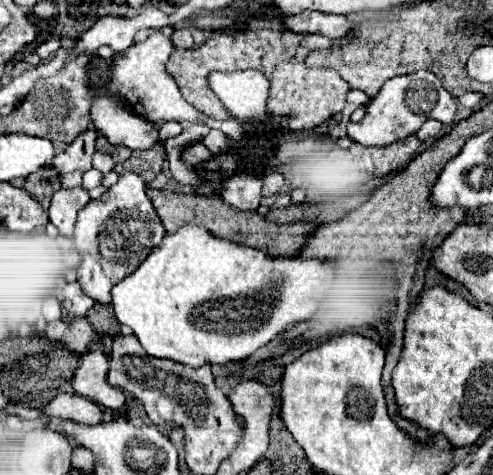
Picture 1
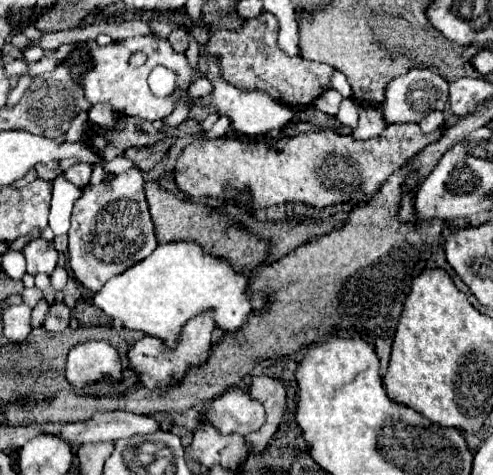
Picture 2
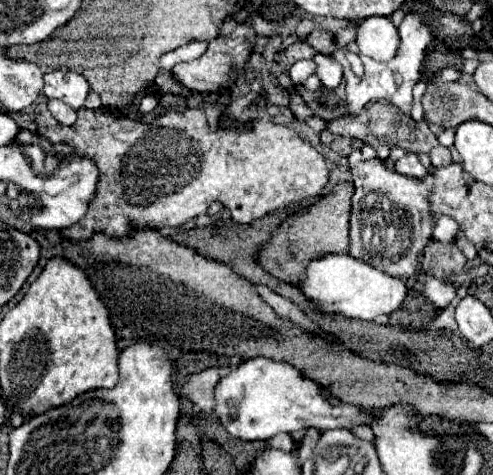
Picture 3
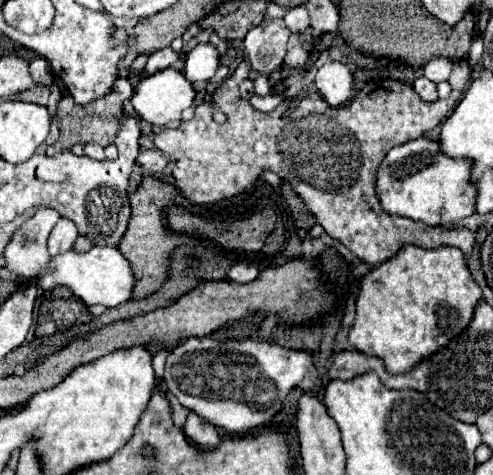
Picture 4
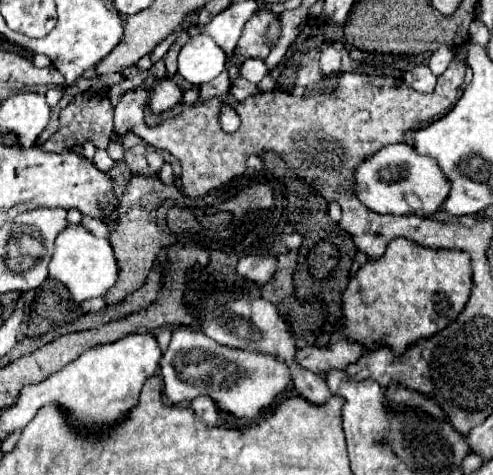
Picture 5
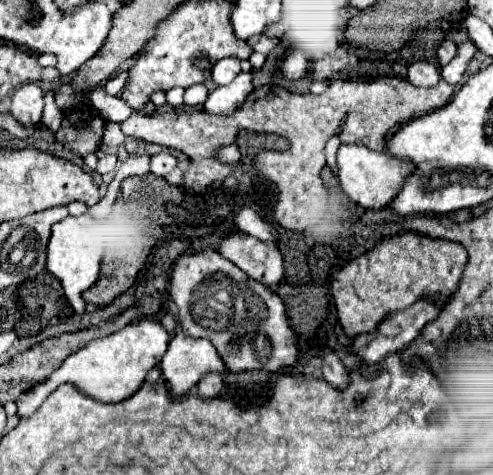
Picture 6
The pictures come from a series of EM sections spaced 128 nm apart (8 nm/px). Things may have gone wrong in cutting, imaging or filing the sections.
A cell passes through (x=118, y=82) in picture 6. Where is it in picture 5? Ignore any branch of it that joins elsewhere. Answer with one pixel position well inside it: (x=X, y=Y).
(x=161, y=49)

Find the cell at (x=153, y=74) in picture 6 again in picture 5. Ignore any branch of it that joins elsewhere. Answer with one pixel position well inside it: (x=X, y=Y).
(x=131, y=111)

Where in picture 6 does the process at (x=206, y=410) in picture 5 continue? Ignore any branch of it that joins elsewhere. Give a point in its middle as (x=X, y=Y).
(x=212, y=384)

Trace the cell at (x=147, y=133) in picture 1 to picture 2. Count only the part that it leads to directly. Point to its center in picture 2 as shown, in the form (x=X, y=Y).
(x=103, y=115)

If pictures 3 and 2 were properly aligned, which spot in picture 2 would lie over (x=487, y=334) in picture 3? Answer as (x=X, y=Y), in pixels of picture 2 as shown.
(x=5, y=334)

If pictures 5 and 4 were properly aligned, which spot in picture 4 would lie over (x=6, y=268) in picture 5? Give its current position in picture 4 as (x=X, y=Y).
(x=6, y=268)

